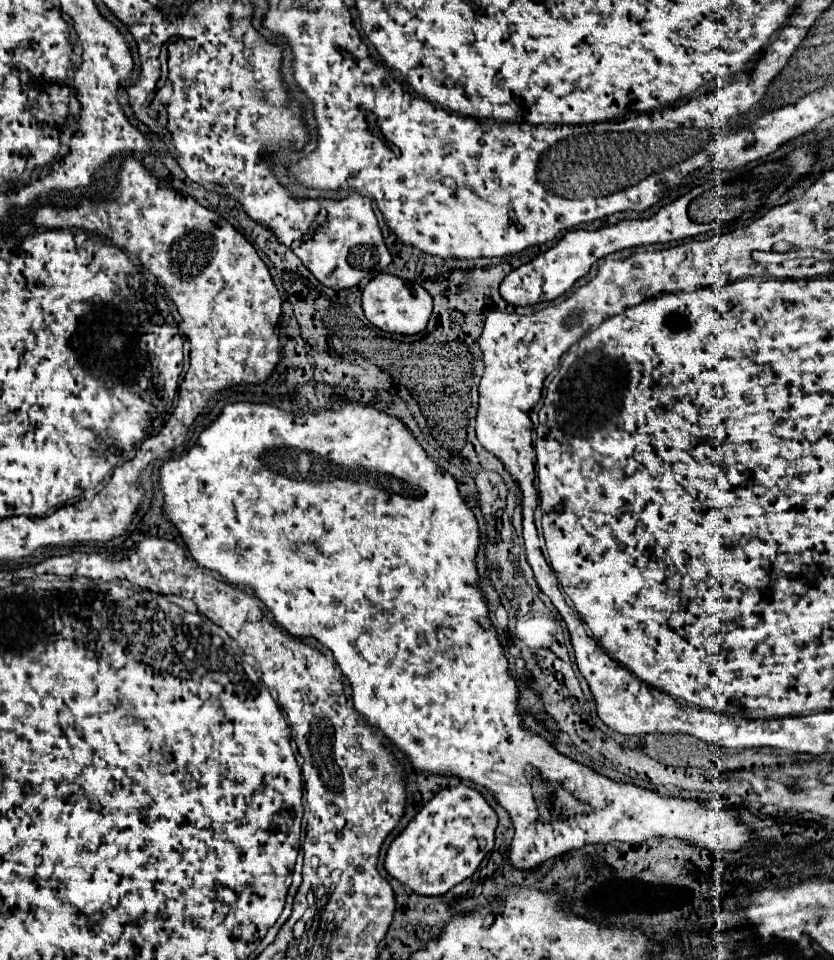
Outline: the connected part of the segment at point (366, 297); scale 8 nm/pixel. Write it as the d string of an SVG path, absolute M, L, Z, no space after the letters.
M393 274L375 276L363 290L363 312L371 324L393 334L415 334L425 328L425 308L433 308L433 298L419 284L405 282Z

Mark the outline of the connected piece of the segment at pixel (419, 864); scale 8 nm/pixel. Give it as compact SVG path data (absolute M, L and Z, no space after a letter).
M445 788L435 794L391 842L385 856L385 870L421 896L441 896L473 876L481 860L493 848L495 828L497 814L475 788Z

